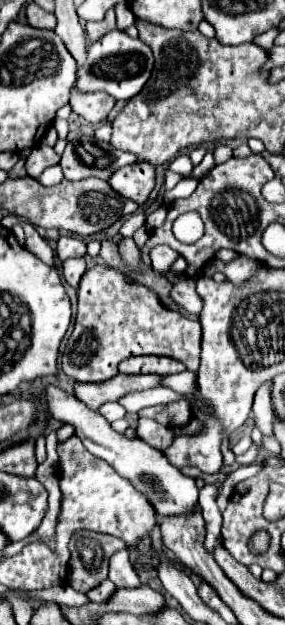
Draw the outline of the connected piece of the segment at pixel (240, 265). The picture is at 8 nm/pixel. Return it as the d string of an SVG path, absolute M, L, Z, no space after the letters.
M238 257L230 263L220 263L220 261L214 261L216 269L222 271L230 281L234 283L244 283L246 279L250 279L250 275L254 275L254 271L260 267L258 261L250 259L250 257Z

